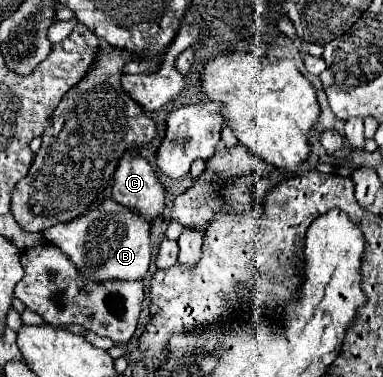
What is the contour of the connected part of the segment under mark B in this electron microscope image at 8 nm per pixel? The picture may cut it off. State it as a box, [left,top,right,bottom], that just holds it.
[42,199,152,281]

